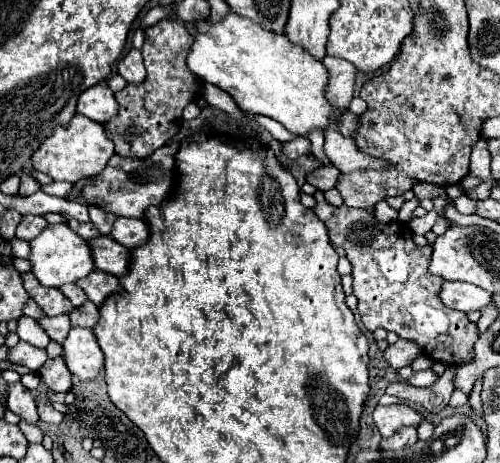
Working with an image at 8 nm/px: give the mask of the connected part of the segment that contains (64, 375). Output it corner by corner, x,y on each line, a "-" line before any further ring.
63,357
47,359
45,365
39,369
39,379
55,393
67,393
71,389
71,373
69,369
65,369

